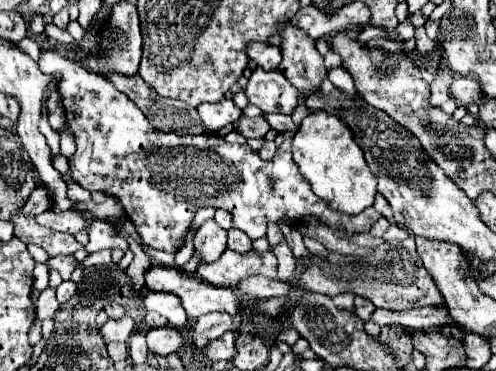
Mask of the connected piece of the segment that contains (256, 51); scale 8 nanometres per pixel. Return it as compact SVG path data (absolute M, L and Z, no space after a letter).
M248 43L246 45L246 55L248 55L250 61L254 61L264 71L278 69L278 65L282 61L280 49L270 45L270 43Z

